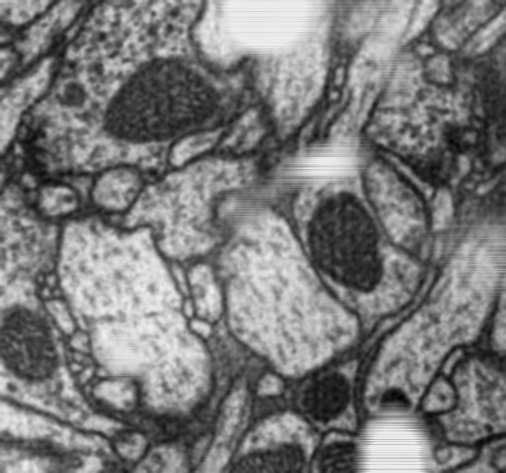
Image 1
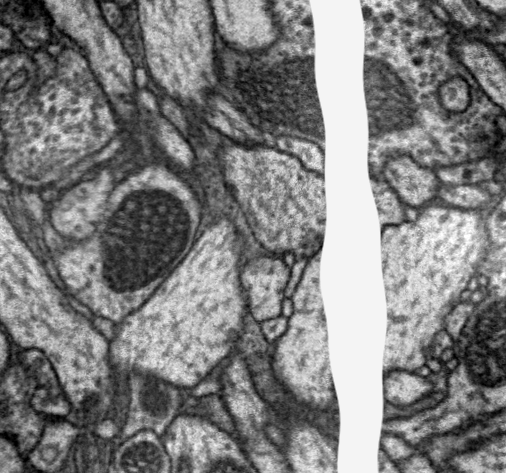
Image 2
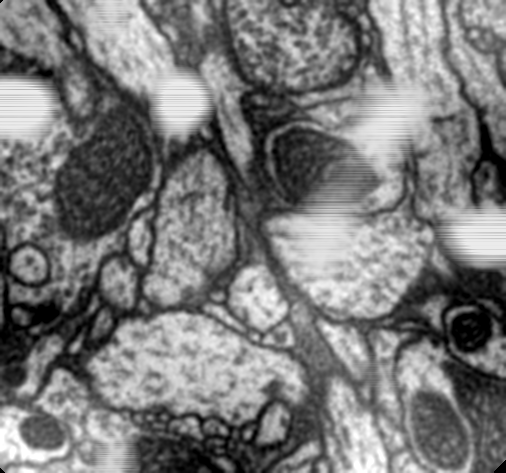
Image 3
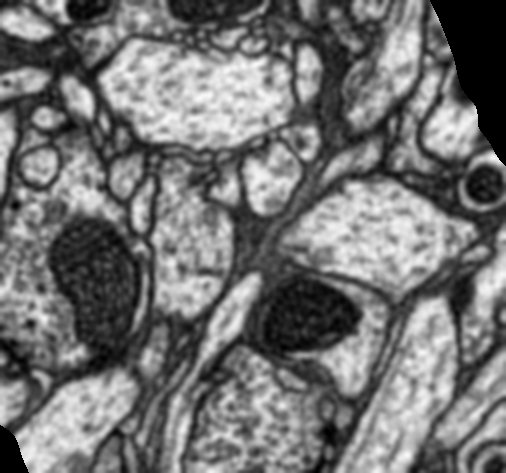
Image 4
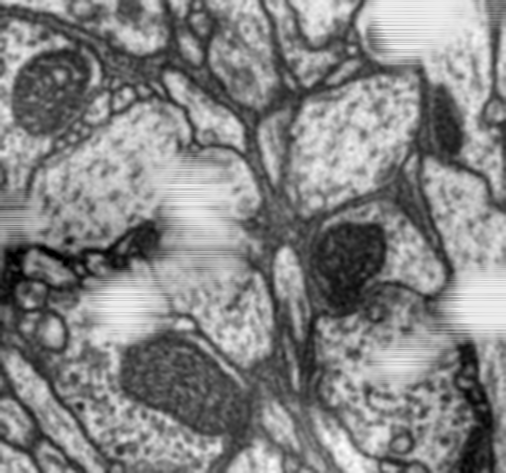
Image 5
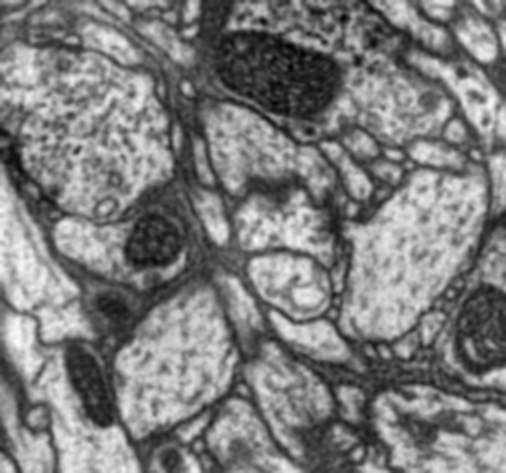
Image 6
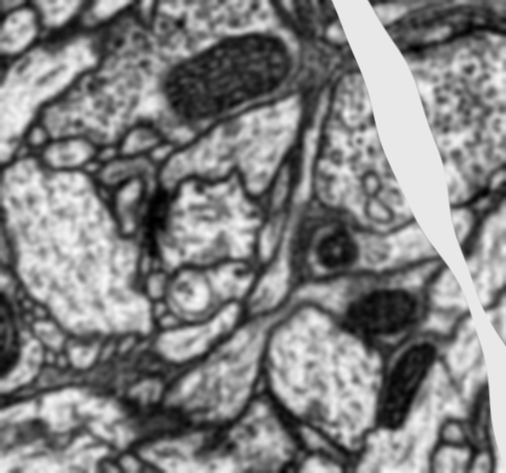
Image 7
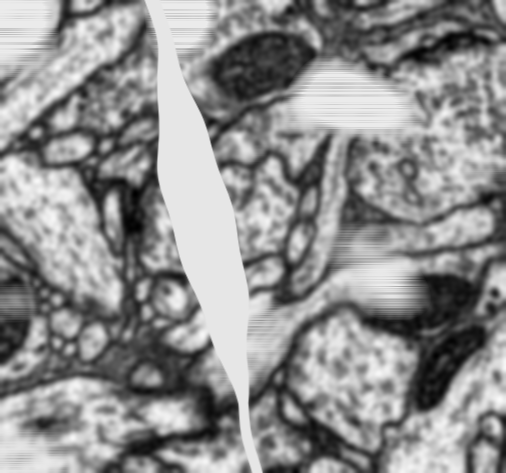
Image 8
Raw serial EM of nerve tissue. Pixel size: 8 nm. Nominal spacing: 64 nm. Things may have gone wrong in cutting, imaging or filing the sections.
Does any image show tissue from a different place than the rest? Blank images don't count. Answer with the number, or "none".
none

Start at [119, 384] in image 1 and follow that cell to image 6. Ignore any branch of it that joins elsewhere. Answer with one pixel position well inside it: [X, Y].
[318, 339]

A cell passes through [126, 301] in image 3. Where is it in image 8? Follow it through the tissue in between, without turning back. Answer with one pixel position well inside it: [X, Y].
[143, 128]

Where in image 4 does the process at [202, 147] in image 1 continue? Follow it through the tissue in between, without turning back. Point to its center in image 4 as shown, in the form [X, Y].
[141, 211]

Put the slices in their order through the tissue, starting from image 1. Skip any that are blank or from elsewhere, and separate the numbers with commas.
1, 2, 3, 4, 5, 6, 7, 8

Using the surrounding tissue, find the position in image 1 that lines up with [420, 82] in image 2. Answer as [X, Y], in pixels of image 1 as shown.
[109, 83]

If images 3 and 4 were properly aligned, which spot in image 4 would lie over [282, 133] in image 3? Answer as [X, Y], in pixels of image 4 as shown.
[263, 344]

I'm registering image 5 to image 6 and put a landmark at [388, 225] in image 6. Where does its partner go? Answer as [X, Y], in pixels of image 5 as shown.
[119, 218]

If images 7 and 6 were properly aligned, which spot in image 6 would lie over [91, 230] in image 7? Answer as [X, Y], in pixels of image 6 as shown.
[398, 224]

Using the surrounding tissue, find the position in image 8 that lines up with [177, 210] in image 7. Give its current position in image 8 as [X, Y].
[160, 210]

